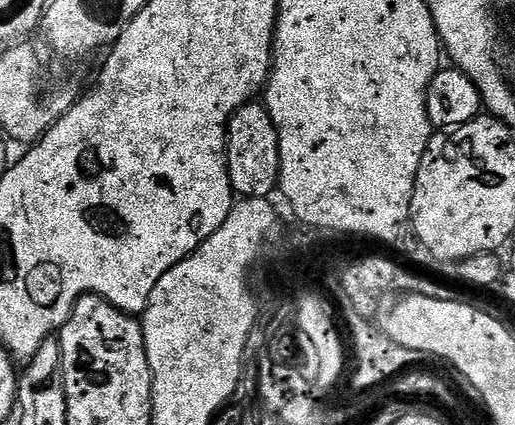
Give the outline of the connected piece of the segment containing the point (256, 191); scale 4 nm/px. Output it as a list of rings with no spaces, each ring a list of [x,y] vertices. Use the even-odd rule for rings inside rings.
[[[248,103],[239,108],[227,123],[227,174],[231,180],[231,188],[240,198],[266,197],[276,192],[279,184],[279,144],[277,131],[273,127],[273,119],[267,114],[266,104]]]

